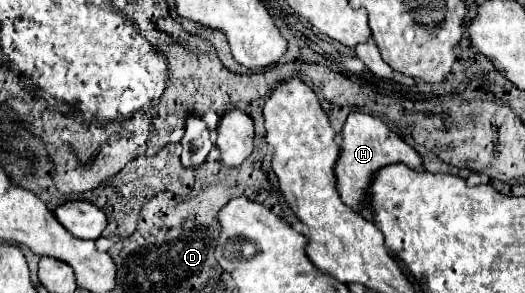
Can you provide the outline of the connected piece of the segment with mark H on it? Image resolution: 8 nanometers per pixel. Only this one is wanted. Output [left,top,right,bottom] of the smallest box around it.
[336,111,422,215]

